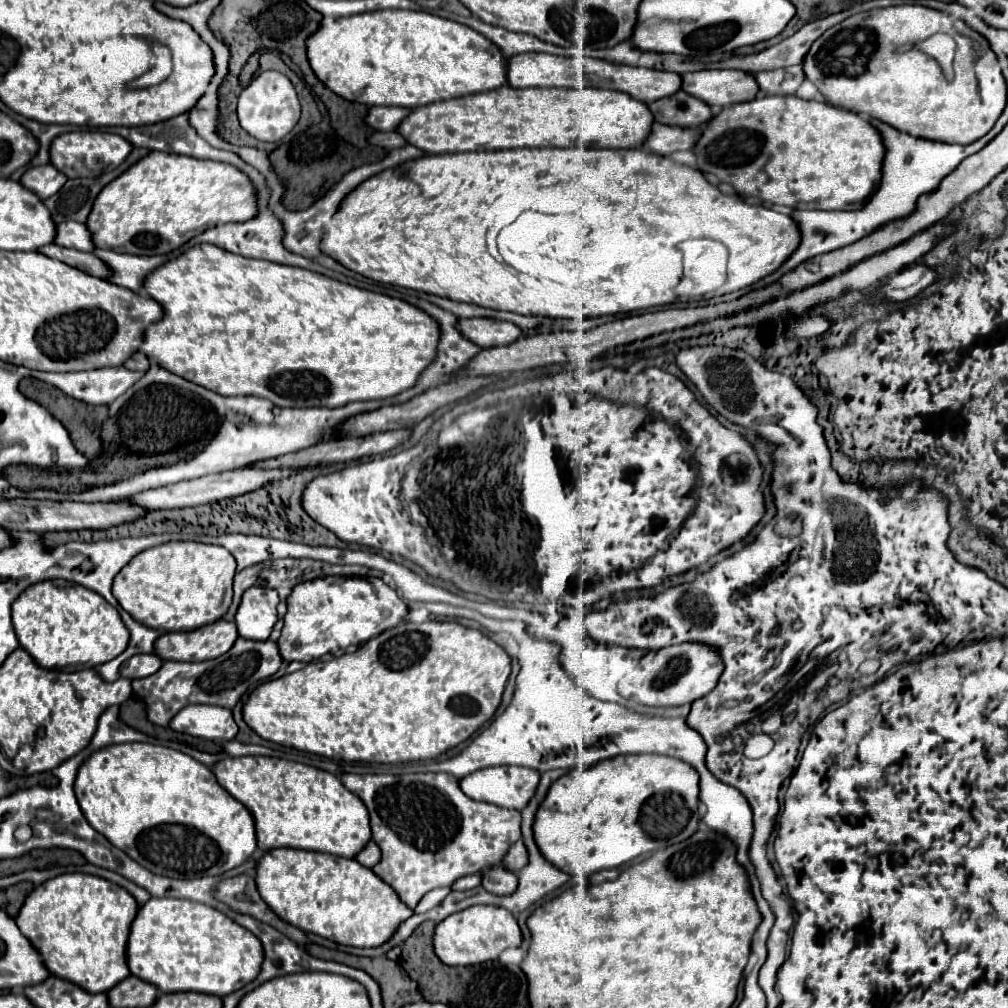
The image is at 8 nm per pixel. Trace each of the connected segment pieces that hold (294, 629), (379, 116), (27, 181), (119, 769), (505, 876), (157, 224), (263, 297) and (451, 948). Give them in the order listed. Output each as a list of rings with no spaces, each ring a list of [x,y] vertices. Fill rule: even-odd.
[[[322,577],[296,585],[288,597],[282,635],[278,639],[280,655],[286,663],[310,663],[322,655],[336,655],[350,645],[380,635],[406,619],[408,605],[378,577]]]
[[[370,107],[366,123],[376,131],[396,131],[412,109],[406,107]]]
[[[54,165],[32,167],[22,175],[20,183],[32,193],[36,193],[40,199],[48,199],[62,189],[62,185],[66,183],[66,175],[60,173]]]
[[[150,743],[104,747],[82,763],[74,791],[88,823],[114,847],[126,851],[134,861],[156,875],[174,879],[224,875],[250,859],[256,851],[256,827],[252,813],[218,785],[210,767],[170,747]]]
[[[490,867],[484,869],[484,881],[482,881],[484,889],[488,893],[494,895],[512,895],[518,887],[518,877],[514,873],[510,873],[508,869],[500,869],[500,867]]]
[[[152,151],[102,189],[86,225],[98,249],[134,255],[162,255],[182,247],[192,237],[218,223],[250,221],[256,215],[256,187],[238,167],[188,155]],[[228,199],[232,199],[232,217],[228,217],[226,211]]]
[[[200,243],[192,249],[188,249],[184,255],[168,261],[162,265],[162,269],[156,269],[146,279],[144,289],[152,299],[156,299],[164,307],[162,321],[150,325],[146,337],[144,337],[144,353],[154,359],[164,369],[170,369],[172,373],[194,381],[206,389],[212,389],[218,395],[258,395],[274,401],[274,405],[282,407],[338,407],[348,405],[350,401],[368,401],[368,399],[388,399],[394,397],[410,387],[414,387],[422,375],[422,371],[434,361],[438,351],[438,323],[434,317],[426,315],[420,307],[410,305],[402,299],[388,297],[382,293],[374,293],[368,289],[360,289],[336,279],[330,279],[326,275],[306,271],[302,267],[290,267],[274,261],[264,259],[248,259],[230,251],[224,251],[210,243]]]
[[[474,905],[464,909],[462,913],[454,913],[454,917],[446,917],[436,925],[434,933],[434,951],[446,965],[478,965],[484,961],[494,961],[508,947],[522,945],[522,931],[518,927],[516,917],[494,905]]]

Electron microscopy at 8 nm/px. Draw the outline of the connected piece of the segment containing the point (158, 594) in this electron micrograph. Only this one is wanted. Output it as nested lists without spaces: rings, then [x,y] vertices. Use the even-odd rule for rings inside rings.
[[[170,541],[142,551],[118,577],[112,593],[130,617],[160,633],[194,631],[224,617],[232,603],[232,577],[236,561],[220,545]]]

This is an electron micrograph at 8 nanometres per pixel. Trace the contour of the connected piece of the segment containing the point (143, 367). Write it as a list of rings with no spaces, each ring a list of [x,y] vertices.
[[[134,353],[126,363],[124,363],[124,367],[126,369],[130,369],[130,371],[148,371],[148,367],[150,367],[150,359],[144,355],[144,353]]]

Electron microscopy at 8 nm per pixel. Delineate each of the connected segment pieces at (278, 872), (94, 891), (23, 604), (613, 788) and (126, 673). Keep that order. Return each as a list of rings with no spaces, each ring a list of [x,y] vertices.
[[[290,849],[266,853],[256,867],[256,885],[266,905],[270,905],[270,909],[274,909],[274,913],[286,923],[348,947],[368,949],[384,945],[398,931],[400,923],[404,923],[414,913],[400,901],[398,893],[390,885],[374,875],[372,869],[360,865],[356,859],[326,857],[326,853],[290,853]]]
[[[64,873],[26,897],[16,923],[40,951],[52,975],[74,981],[88,993],[106,993],[130,975],[126,945],[136,913],[138,903],[124,887],[88,873]]]
[[[40,581],[32,585],[18,597],[12,605],[12,625],[20,647],[30,653],[30,657],[42,669],[62,669],[62,671],[80,671],[92,669],[106,661],[112,661],[128,647],[128,629],[124,627],[118,611],[98,593],[82,585],[56,585],[54,581]]]
[[[618,755],[614,759],[600,761],[598,765],[590,767],[586,771],[578,771],[578,773],[570,771],[564,777],[560,777],[558,781],[554,781],[554,785],[550,787],[550,791],[548,791],[544,803],[542,803],[542,809],[538,809],[538,817],[534,821],[534,839],[538,841],[538,849],[542,849],[542,853],[546,853],[546,859],[552,865],[558,865],[558,869],[562,869],[568,875],[592,875],[592,873],[602,871],[602,869],[620,867],[622,863],[628,863],[642,853],[656,851],[656,849],[686,841],[690,835],[696,833],[698,821],[700,821],[700,813],[698,813],[700,787],[698,787],[698,781],[700,781],[700,777],[698,777],[698,773],[692,765],[688,765],[682,759],[674,759],[674,757],[666,757],[666,755]]]
[[[134,655],[120,667],[120,675],[126,679],[142,679],[154,675],[160,667],[162,659],[158,655]]]

